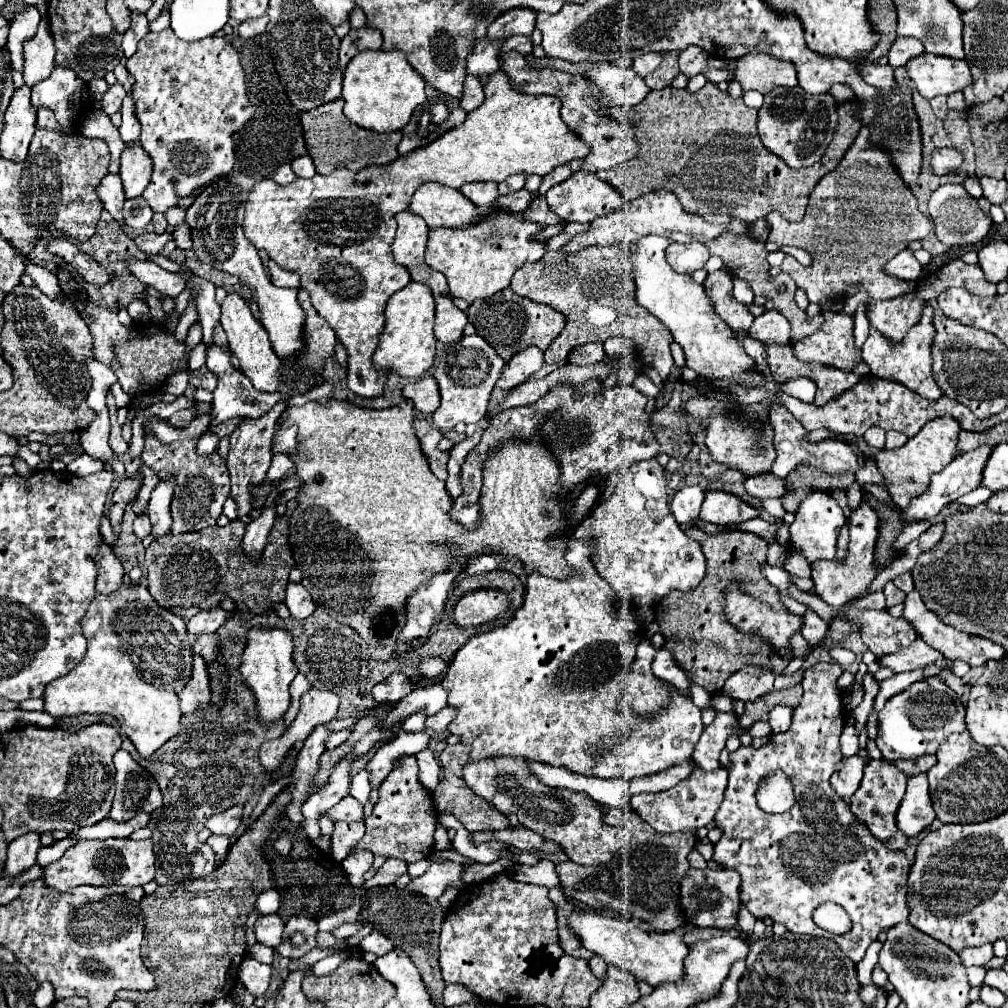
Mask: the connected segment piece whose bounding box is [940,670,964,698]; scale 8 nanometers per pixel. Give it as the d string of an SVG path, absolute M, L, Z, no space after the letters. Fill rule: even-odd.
M944 670L944 672L940 674L940 680L944 680L944 682L958 694L958 698L962 696L962 692L964 692L964 682L962 682L962 678L954 676L950 670Z

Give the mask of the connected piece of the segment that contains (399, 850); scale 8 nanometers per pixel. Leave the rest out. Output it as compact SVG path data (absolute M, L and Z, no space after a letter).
M402 756L394 762L392 772L386 776L378 790L378 802L366 820L366 834L356 850L370 850L374 854L374 868L378 870L384 860L400 858L404 862L420 862L434 850L436 818L432 814L432 796L418 782L418 764L414 756Z

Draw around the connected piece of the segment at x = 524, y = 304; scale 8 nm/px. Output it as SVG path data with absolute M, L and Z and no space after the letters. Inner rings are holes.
M510 288L486 298L486 300L476 300L470 308L468 308L468 320L476 326L478 334L508 362L514 354L522 352L528 346L538 346L540 350L546 350L550 346L550 342L564 330L566 326L566 318L546 306L546 304L538 304L534 300L522 298L518 294L514 294Z

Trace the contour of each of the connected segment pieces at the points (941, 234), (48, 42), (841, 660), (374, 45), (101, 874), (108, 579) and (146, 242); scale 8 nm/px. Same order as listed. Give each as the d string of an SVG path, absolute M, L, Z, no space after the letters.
M944 184L944 186L940 186L932 194L928 208L930 208L930 216L934 220L936 236L946 246L972 246L972 244L978 244L988 234L990 224L992 224L986 218L986 214L980 210L978 202L958 184Z
M42 18L38 26L38 34L24 42L24 82L26 86L36 86L38 82L46 80L54 70L54 42L48 28L48 22Z
M828 648L828 654L830 654L838 664L842 664L842 666L848 666L848 664L852 664L852 662L856 660L854 652L850 652L850 650L834 650L834 648Z
M364 26L362 30L350 30L348 36L342 38L340 52L338 52L338 64L344 70L346 64L364 50L380 50L382 46L382 36L378 30Z
M108 838L108 840L80 840L76 846L68 848L64 856L44 868L44 882L60 892L74 886L144 886L154 880L154 852L152 840L132 840L132 838Z
M102 542L98 548L98 580L96 580L96 592L98 594L112 594L114 590L118 590L118 586L122 586L122 564L120 560L114 556L112 548Z
M144 234L144 236L138 236L134 242L140 252L158 254L170 240L172 240L172 234Z

